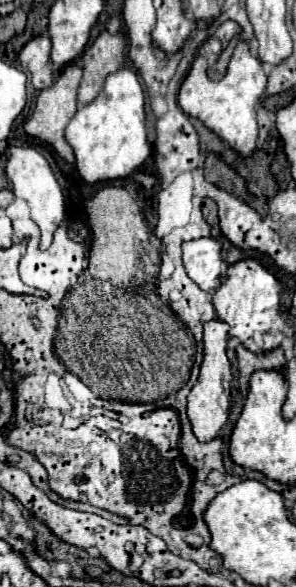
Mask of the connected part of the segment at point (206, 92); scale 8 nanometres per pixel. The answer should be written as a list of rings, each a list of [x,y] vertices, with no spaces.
[[[241,40],[235,46],[231,62],[227,66],[227,74],[221,80],[213,81],[207,76],[208,63],[206,58],[197,54],[187,76],[179,88],[179,106],[185,114],[199,118],[211,128],[219,138],[223,138],[233,150],[243,156],[249,156],[257,144],[257,118],[255,106],[267,88],[267,72],[259,58],[249,52],[249,42]]]

